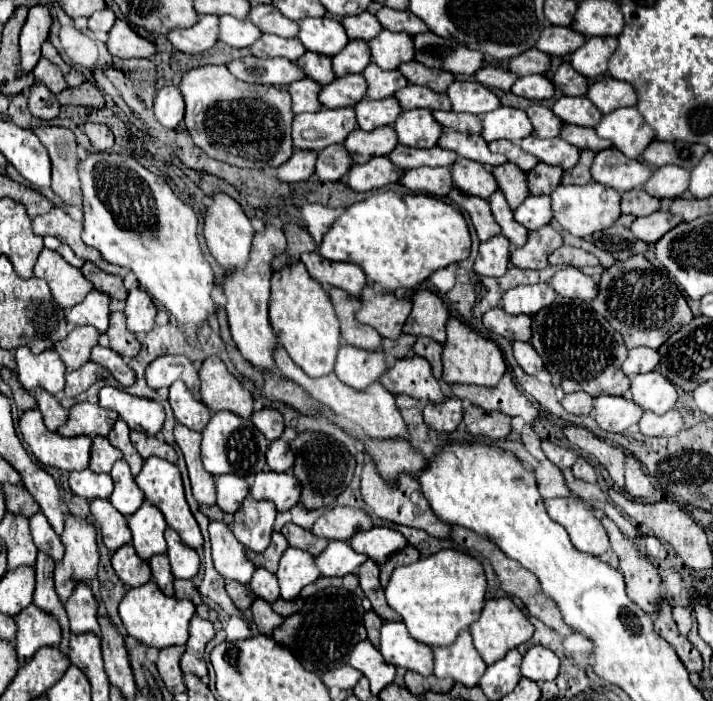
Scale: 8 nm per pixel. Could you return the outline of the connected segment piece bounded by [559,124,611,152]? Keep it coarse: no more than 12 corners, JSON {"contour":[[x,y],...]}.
{"contour":[[563,124],[559,138],[579,150],[599,152],[611,142],[593,128]]}

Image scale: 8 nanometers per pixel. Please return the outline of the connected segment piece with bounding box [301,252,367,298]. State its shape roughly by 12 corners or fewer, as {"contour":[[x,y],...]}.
{"contour":[[317,252],[301,256],[325,288],[361,296],[367,282],[357,264],[329,262]]}

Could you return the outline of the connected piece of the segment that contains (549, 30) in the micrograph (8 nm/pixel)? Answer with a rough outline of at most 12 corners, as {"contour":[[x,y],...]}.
{"contour":[[543,28],[535,48],[549,56],[575,52],[585,38],[571,28]]}

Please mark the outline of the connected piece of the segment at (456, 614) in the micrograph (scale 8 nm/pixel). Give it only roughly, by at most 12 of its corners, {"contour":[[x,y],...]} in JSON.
{"contour":[[441,550],[393,572],[409,634],[449,646],[479,620],[483,566]]}

